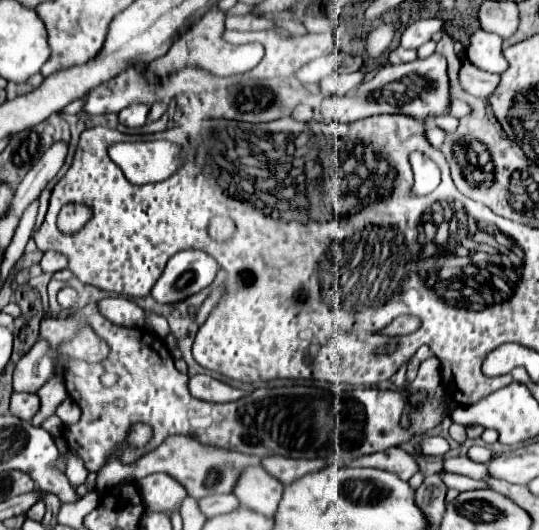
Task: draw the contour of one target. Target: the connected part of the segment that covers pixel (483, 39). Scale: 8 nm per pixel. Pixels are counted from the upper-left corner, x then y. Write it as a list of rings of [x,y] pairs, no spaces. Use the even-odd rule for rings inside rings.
[[[475,31],[471,37],[471,45],[467,49],[467,59],[483,71],[501,75],[509,63],[503,57],[503,39],[489,31]]]

